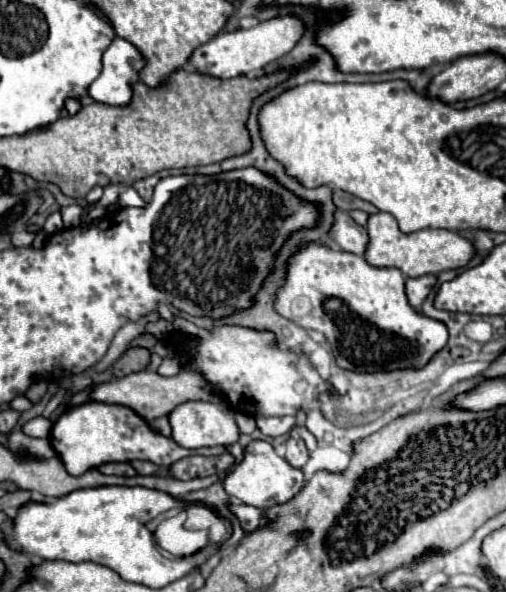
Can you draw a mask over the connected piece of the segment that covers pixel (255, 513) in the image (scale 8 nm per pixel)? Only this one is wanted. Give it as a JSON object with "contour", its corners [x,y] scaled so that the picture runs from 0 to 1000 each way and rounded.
{"contour":[[[457,850],[457,863],[472,873],[484,900],[496,900],[496,897],[508,894],[512,887],[524,887],[524,883],[528,883],[524,870],[520,870],[508,856],[480,853],[480,850]]]}

